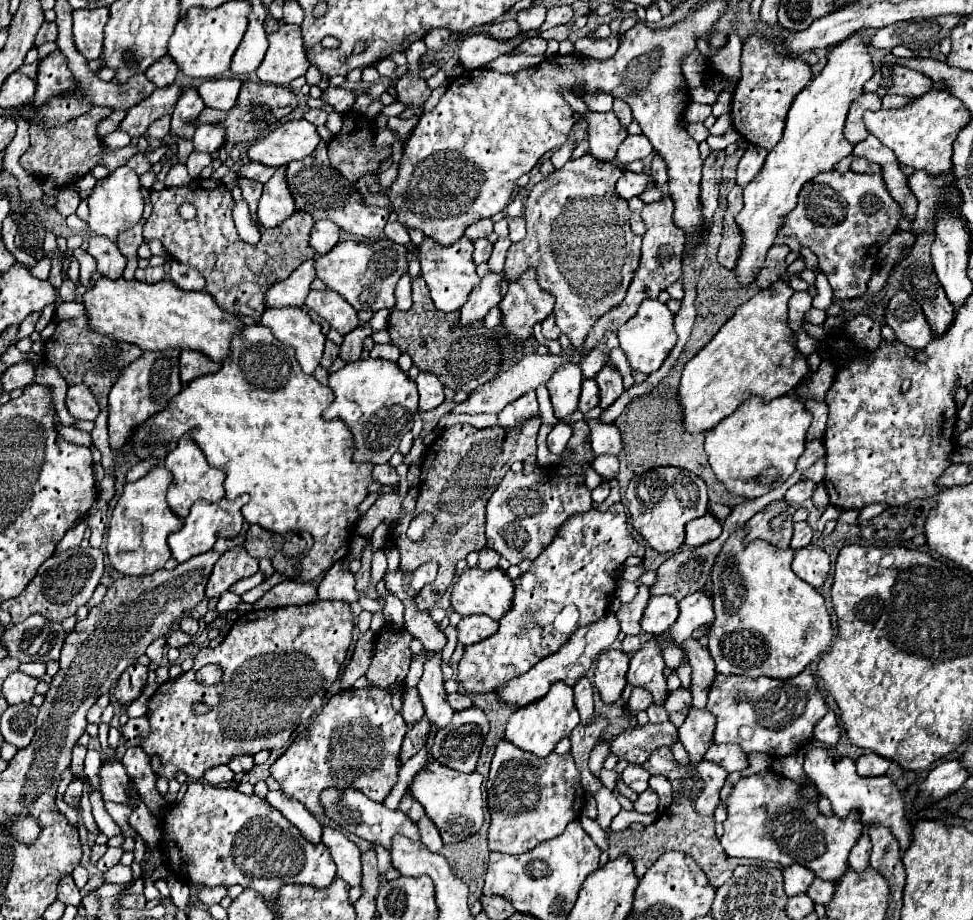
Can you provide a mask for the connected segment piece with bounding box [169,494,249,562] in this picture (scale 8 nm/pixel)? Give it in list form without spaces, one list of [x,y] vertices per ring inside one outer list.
[[[247,494],[235,498],[235,500],[229,500],[229,498],[221,498],[219,502],[205,502],[205,500],[197,500],[193,506],[191,506],[191,512],[189,516],[185,518],[185,524],[179,532],[171,534],[169,536],[169,546],[171,546],[171,552],[173,552],[173,558],[177,558],[177,562],[185,562],[197,554],[203,554],[207,550],[213,548],[213,544],[219,540],[219,538],[235,538],[239,532],[241,532],[241,526],[243,526],[243,514],[241,514],[241,508],[243,504],[249,500]]]

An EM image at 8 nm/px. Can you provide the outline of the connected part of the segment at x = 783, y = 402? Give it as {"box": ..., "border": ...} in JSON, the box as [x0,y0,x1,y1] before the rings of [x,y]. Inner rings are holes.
{"box":[705,396,811,500],"border":[[[781,396],[767,404],[759,398],[749,398],[733,418],[725,418],[719,426],[705,432],[709,466],[731,496],[755,500],[779,488],[795,472],[795,462],[805,450],[805,432],[809,424],[811,414],[795,396]]]}

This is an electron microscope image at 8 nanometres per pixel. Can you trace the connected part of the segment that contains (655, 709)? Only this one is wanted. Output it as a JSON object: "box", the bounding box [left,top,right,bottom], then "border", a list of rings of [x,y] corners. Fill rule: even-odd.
{"box":[647,706,669,724],"border":[[[651,706],[649,710],[647,710],[647,714],[649,714],[649,722],[651,724],[661,724],[661,722],[669,722],[669,714],[667,714],[667,710],[663,708],[663,706]]]}

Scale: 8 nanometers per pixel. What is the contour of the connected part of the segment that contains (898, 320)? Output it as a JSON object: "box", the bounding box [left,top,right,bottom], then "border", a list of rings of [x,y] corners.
{"box":[887,290,935,348],"border":[[[903,290],[887,304],[887,326],[895,330],[897,340],[911,348],[925,348],[935,338],[921,306]]]}

